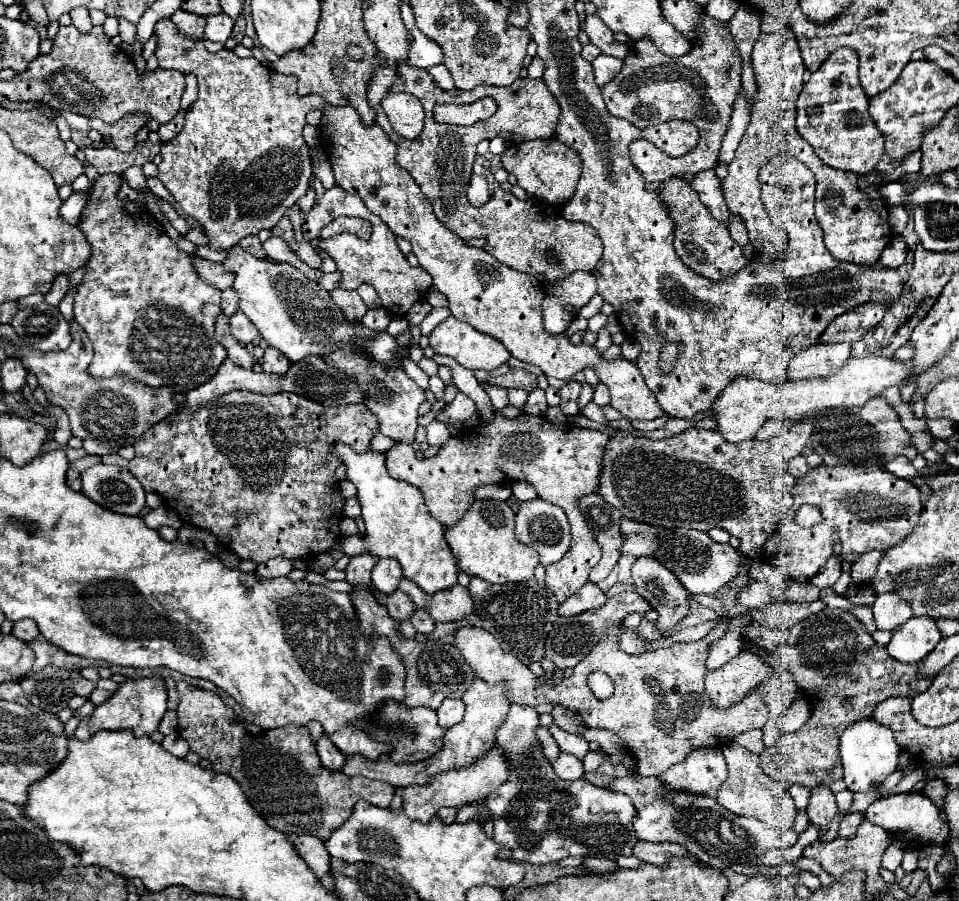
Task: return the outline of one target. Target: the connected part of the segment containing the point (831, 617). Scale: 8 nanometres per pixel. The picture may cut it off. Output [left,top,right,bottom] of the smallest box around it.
[743,607,935,787]

